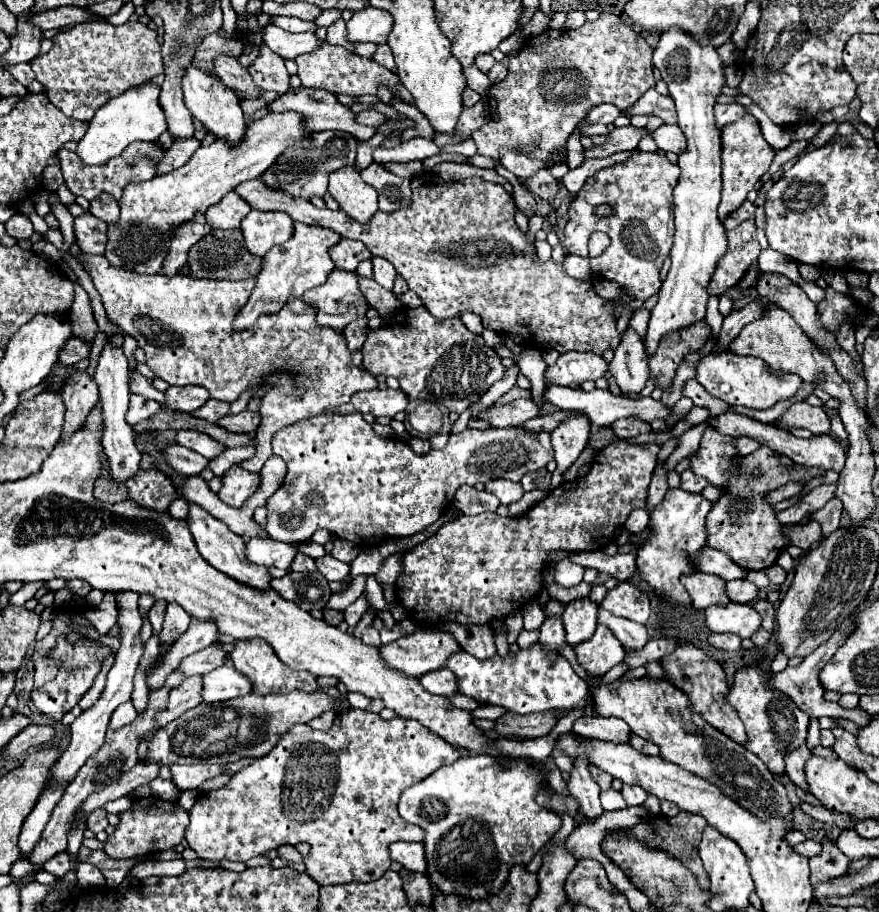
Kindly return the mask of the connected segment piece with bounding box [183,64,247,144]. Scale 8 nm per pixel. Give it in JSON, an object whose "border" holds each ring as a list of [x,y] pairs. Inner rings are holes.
{"border":[[[193,64],[187,68],[185,78],[183,78],[183,92],[185,92],[185,106],[191,110],[193,118],[199,118],[201,124],[213,132],[217,138],[225,136],[229,144],[239,144],[241,138],[245,136],[247,124],[243,118],[243,110],[239,106],[239,98],[231,88],[227,88],[219,78],[213,74],[193,68]]]}

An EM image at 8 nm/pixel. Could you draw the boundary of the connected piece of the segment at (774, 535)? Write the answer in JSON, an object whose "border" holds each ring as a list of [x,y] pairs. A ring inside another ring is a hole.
{"border":[[[761,446],[755,452],[741,456],[741,468],[745,468],[745,472],[753,472],[753,468],[761,468],[763,476],[753,484],[745,484],[741,476],[737,476],[737,480],[729,480],[725,492],[719,496],[719,500],[713,502],[707,514],[707,536],[709,536],[707,544],[709,548],[729,554],[731,560],[741,568],[765,570],[773,566],[777,556],[789,546],[789,538],[781,532],[783,524],[777,520],[777,510],[765,502],[765,494],[789,482],[807,484],[813,478],[823,478],[825,472],[821,472],[821,468],[803,468],[799,464],[787,468],[785,464],[779,462],[777,454],[767,446]]]}

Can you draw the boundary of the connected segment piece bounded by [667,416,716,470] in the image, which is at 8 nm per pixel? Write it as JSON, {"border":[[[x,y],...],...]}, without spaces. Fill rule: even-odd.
{"border":[[[710,416],[705,422],[699,424],[699,426],[693,426],[693,428],[689,428],[683,436],[679,436],[679,446],[677,446],[677,450],[675,450],[675,452],[669,456],[669,460],[667,460],[669,470],[673,470],[681,458],[685,458],[687,454],[691,454],[693,450],[699,448],[701,436],[703,436],[703,432],[705,432],[705,429],[708,427],[709,420],[714,420],[715,418],[714,416]]]}

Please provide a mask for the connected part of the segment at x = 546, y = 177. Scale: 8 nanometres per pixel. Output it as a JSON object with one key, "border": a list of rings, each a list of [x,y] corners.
{"border":[[[543,168],[543,170],[539,170],[535,176],[531,176],[531,178],[525,182],[525,186],[527,186],[537,198],[543,198],[543,200],[547,200],[547,202],[551,204],[553,198],[557,196],[559,188],[561,188],[561,182],[559,182],[557,178],[553,178],[553,176],[547,172],[547,168]]]}

